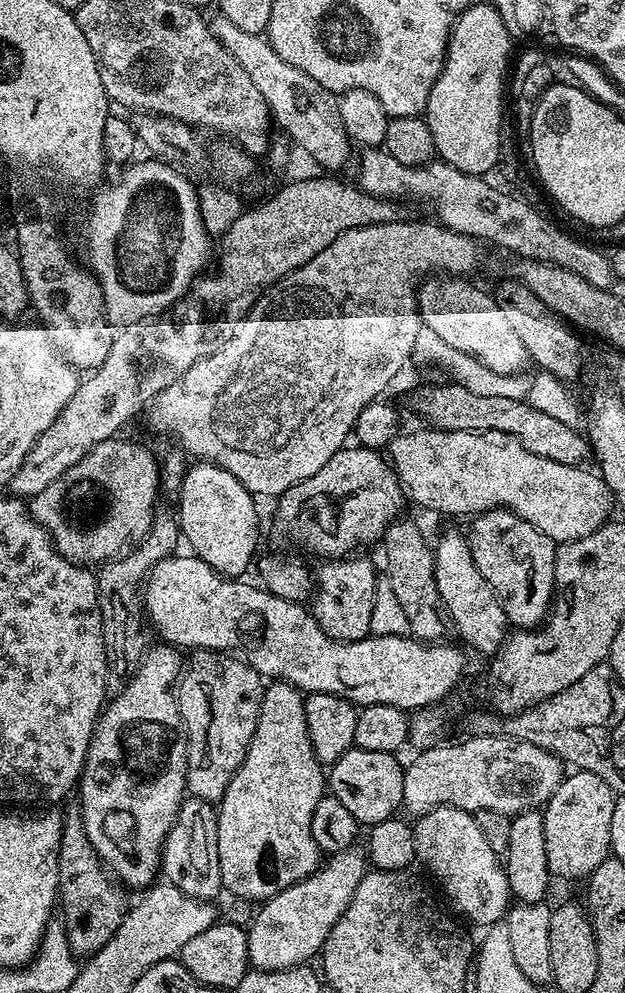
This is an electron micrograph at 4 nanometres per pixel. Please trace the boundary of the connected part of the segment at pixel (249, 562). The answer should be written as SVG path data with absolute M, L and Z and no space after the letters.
M196 462L187 469L178 505L180 530L195 556L221 576L240 578L247 568L249 571L253 567L256 543L260 540L260 520L256 517L255 502L253 493L242 486L234 474L217 464Z

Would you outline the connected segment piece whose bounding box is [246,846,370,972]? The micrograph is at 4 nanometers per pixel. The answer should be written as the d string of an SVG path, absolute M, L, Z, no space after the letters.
M353 846L333 852L321 863L316 871L311 872L304 880L290 885L286 890L282 890L277 896L271 896L269 900L263 901L259 905L260 913L252 920L252 925L247 925L248 934L248 963L253 969L262 972L273 972L283 968L298 968L309 963L308 959L312 955L319 953L323 949L326 938L330 930L342 918L346 906L350 906L350 898L354 898L354 890L358 890L358 882L362 882L365 872L369 871L370 864L363 851L359 852L359 847Z

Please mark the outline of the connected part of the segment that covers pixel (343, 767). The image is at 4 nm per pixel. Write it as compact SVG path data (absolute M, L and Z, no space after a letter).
M353 746L330 766L326 776L330 795L338 798L338 802L342 802L342 806L346 806L350 814L354 814L357 825L371 826L383 820L391 820L399 813L396 811L401 811L405 765L399 764L396 759L391 752L362 750Z

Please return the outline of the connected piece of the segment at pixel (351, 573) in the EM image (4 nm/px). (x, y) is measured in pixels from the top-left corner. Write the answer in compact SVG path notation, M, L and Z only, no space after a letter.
M360 555L329 559L314 576L316 585L310 611L324 633L335 640L364 640L370 634L370 613L378 573L375 566Z

